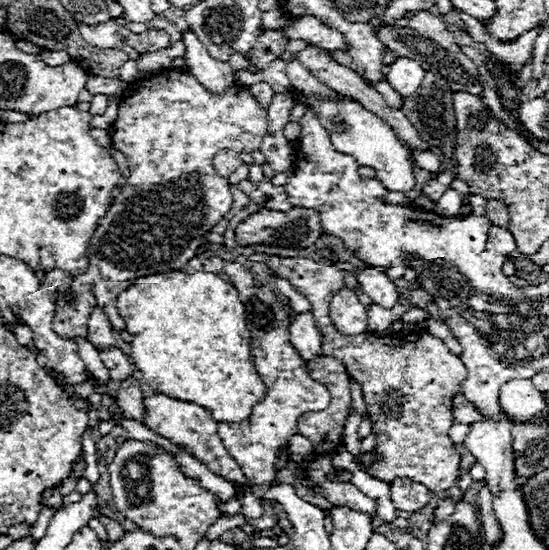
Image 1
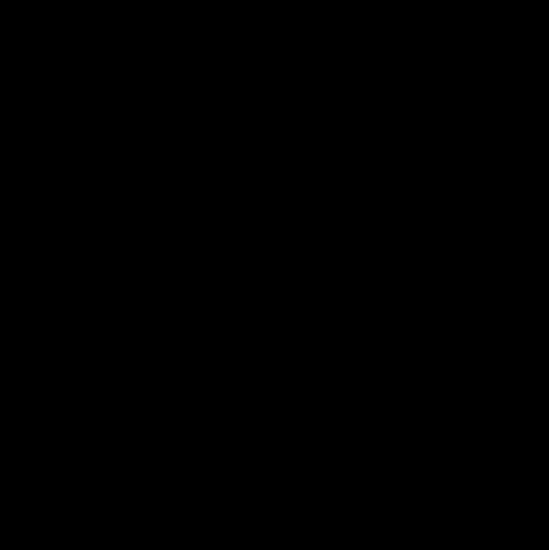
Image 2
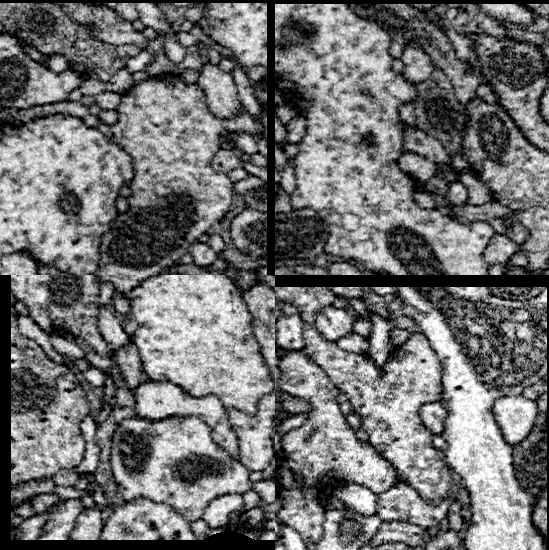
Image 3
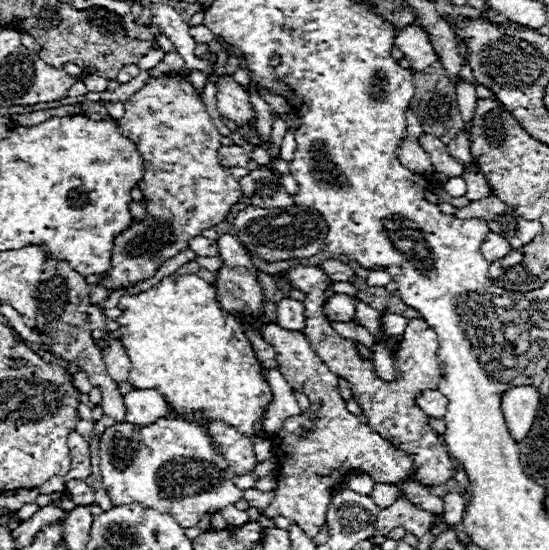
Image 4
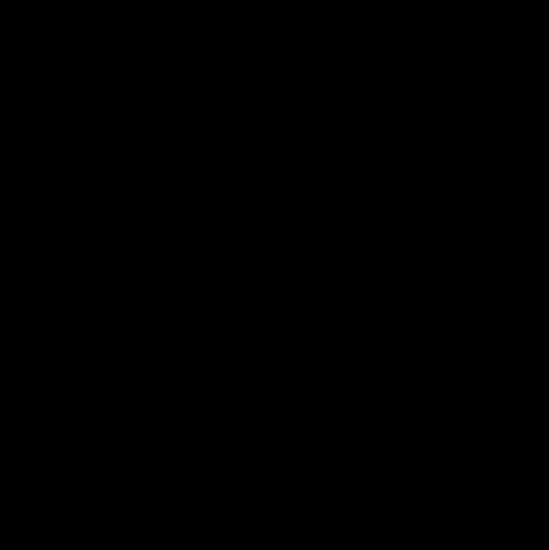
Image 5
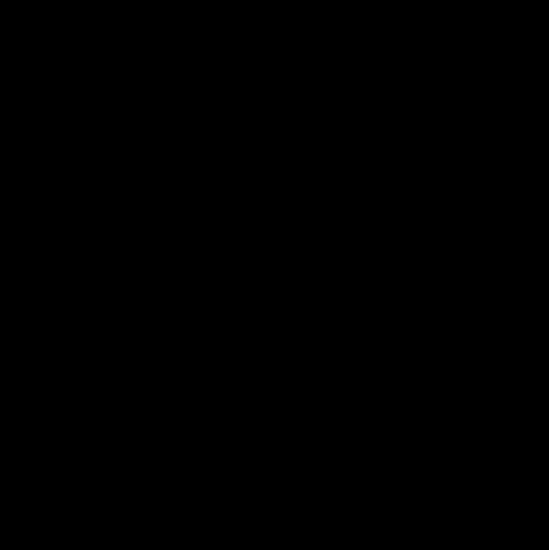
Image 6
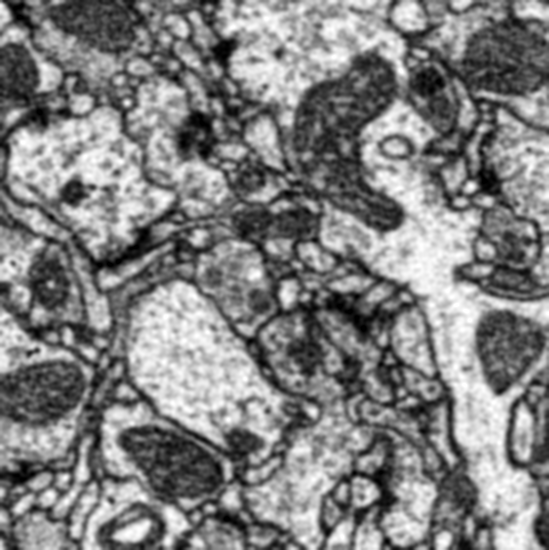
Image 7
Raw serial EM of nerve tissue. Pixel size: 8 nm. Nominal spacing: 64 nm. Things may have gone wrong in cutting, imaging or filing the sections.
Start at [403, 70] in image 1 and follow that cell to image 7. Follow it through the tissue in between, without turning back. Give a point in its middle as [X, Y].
[407, 15]

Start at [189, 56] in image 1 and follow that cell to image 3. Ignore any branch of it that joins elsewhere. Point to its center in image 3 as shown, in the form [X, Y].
[220, 87]

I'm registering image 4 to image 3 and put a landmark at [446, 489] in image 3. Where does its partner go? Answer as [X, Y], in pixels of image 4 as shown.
[449, 478]

